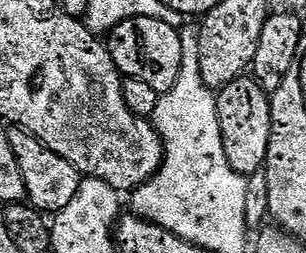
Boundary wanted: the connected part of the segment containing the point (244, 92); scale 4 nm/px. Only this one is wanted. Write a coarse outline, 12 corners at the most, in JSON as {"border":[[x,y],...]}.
{"border":[[252,76],[217,91],[228,164],[263,169],[271,95]]}

